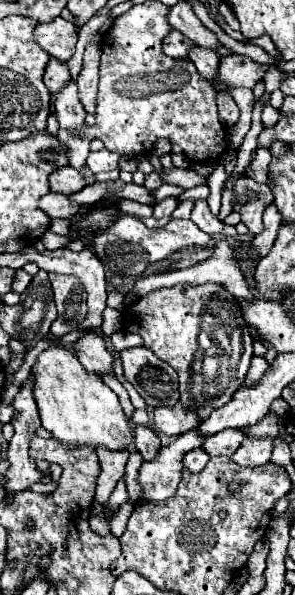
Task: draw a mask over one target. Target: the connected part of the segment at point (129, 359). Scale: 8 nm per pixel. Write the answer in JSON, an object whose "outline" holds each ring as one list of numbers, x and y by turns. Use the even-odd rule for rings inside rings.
{"outline":[[128,348,120,352,124,378,138,390,148,406,174,406,178,404,178,374,148,348]]}

